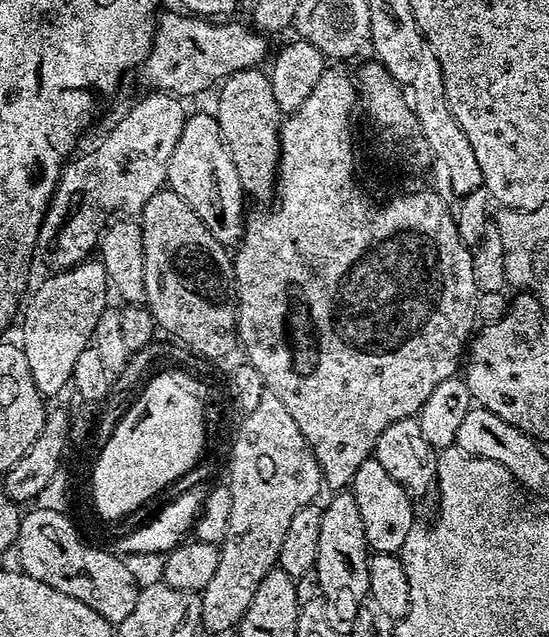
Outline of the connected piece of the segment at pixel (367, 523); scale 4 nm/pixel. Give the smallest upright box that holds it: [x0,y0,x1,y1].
[350,458,414,553]

